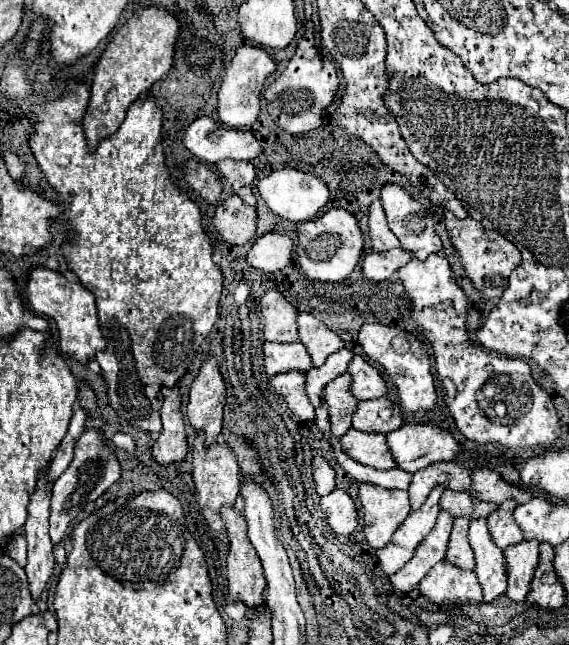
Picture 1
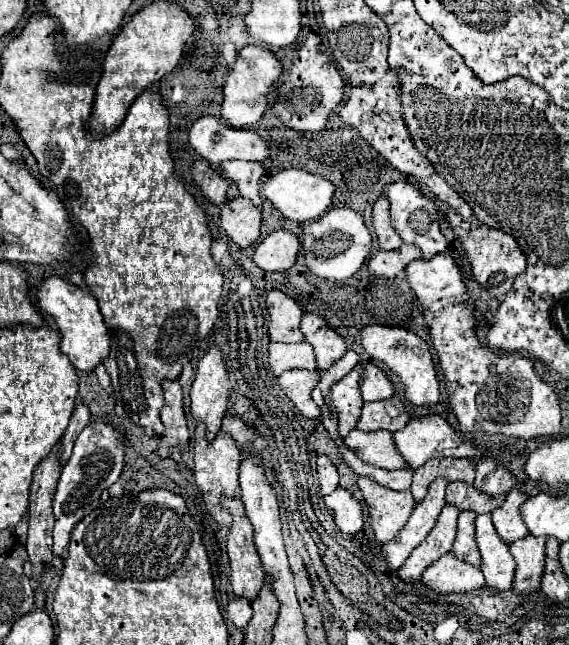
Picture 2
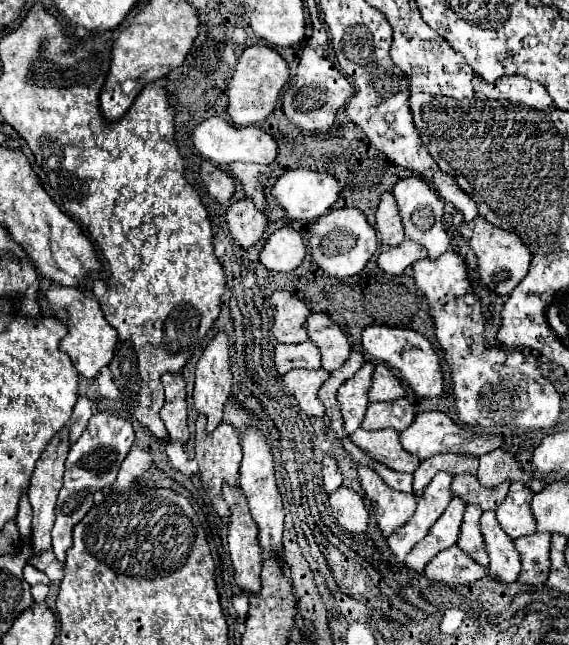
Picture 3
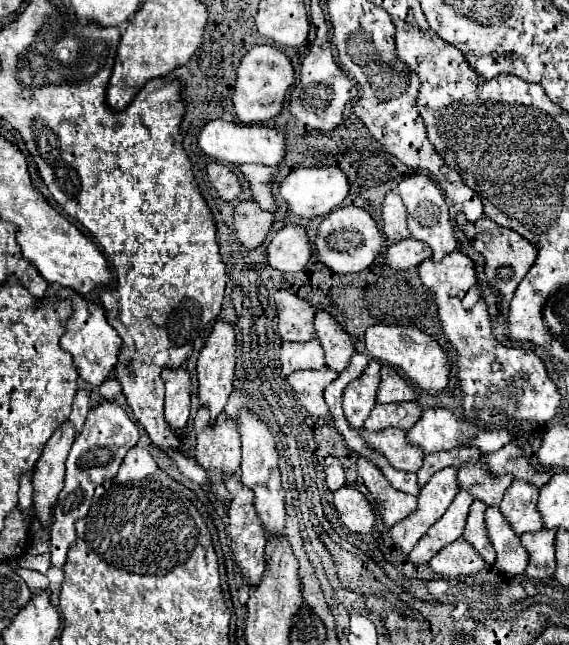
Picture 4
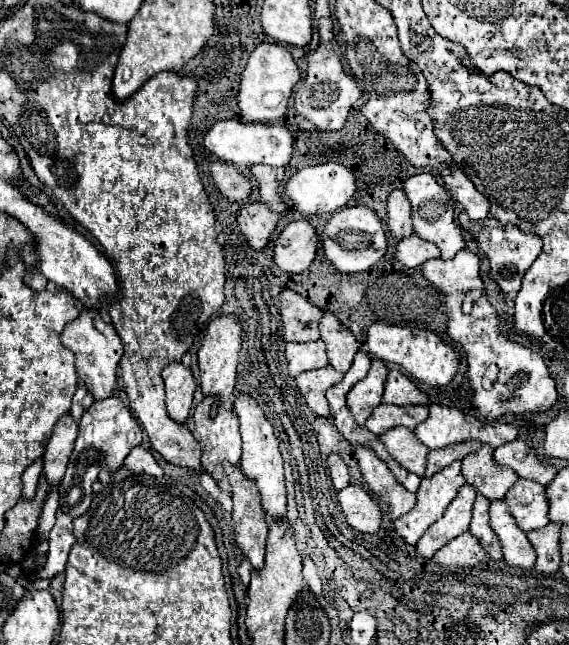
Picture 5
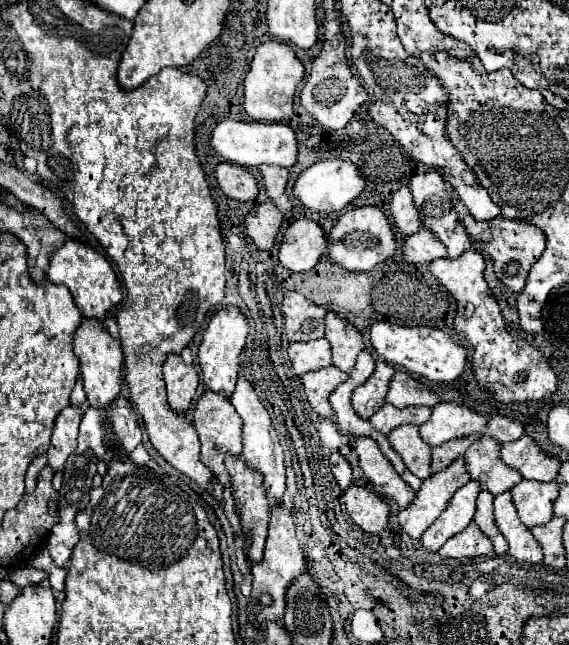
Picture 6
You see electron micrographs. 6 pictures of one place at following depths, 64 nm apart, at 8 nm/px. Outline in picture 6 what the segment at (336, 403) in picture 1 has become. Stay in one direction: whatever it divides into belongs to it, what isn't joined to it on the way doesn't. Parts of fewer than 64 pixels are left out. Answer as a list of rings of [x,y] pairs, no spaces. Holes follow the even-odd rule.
[[[376,360],[376,368],[374,368],[372,376],[366,382],[362,382],[358,386],[358,390],[354,390],[352,408],[358,412],[360,418],[368,420],[384,404],[388,382],[390,382],[392,374],[394,374],[392,366],[388,366],[382,360]]]

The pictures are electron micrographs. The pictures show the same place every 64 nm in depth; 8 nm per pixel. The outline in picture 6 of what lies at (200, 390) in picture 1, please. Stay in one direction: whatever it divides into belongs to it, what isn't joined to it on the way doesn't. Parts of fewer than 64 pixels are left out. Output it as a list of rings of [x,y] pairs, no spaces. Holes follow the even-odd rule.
[[[230,306],[230,308],[218,310],[210,318],[210,324],[202,336],[202,344],[198,348],[198,362],[200,362],[202,382],[206,390],[222,390],[226,396],[234,392],[238,368],[240,368],[240,352],[244,348],[246,334],[248,334],[248,322],[238,308]]]

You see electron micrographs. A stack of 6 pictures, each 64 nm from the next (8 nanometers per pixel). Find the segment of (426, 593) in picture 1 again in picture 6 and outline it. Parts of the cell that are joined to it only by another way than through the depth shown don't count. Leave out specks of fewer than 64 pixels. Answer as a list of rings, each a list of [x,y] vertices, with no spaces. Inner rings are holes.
[[[474,522],[460,534],[456,534],[456,538],[450,538],[440,550],[438,554],[444,560],[464,560],[464,558],[484,558],[488,554],[494,554],[494,550],[490,550],[490,542],[486,542],[486,536],[480,534],[478,526],[474,526]]]

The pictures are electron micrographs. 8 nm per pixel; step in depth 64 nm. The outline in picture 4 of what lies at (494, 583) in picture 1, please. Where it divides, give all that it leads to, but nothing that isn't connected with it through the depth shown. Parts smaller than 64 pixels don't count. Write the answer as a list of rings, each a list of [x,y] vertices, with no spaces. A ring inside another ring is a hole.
[[[498,506],[486,510],[486,532],[490,544],[496,550],[494,568],[508,576],[518,576],[526,568],[526,550],[522,550],[518,536],[508,528],[508,522],[502,518]]]

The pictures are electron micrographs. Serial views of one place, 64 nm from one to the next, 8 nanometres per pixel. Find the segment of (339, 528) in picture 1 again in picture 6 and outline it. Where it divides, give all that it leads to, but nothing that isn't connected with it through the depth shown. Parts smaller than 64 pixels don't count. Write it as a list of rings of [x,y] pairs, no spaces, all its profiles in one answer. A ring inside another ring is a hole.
[[[346,488],[342,494],[348,518],[364,532],[380,534],[388,526],[388,502],[368,488]]]

